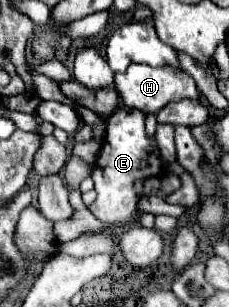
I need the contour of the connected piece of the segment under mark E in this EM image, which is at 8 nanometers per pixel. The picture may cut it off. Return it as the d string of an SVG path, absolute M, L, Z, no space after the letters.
M128 107L117 109L108 120L106 139L100 150L92 173L94 189L98 193L96 201L90 205L94 217L102 223L134 223L138 197L134 193L134 183L148 177L160 177L164 173L162 155L154 137L146 133L142 111L128 111Z

